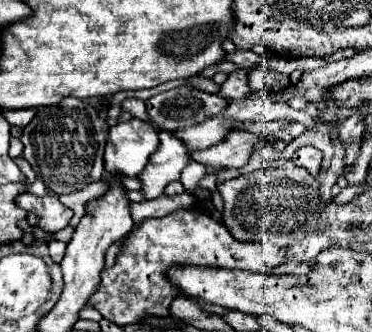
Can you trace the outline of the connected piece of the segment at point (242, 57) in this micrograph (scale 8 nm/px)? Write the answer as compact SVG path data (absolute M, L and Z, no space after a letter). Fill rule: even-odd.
M237 50L235 54L225 54L225 60L233 62L239 68L245 68L245 70L247 68L257 68L263 62L253 50Z

